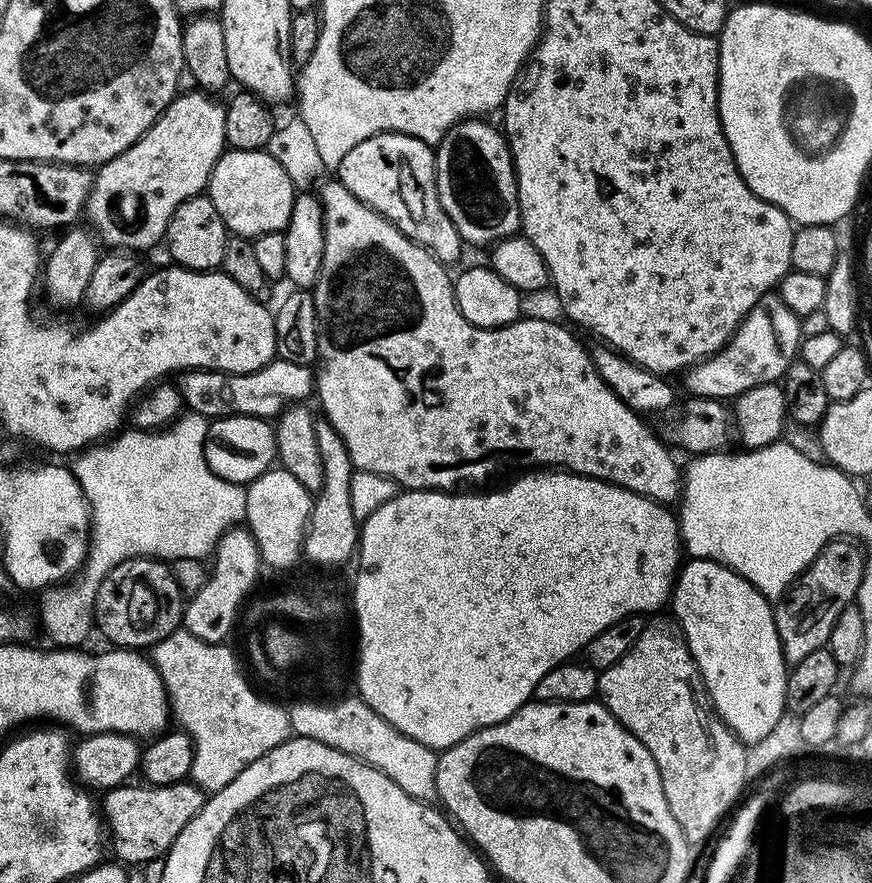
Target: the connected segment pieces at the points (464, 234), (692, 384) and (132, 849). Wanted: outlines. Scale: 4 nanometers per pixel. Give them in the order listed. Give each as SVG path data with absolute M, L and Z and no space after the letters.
M469 118L455 124L453 128L435 145L436 189L442 202L442 210L454 222L461 241L468 244L493 246L521 231L520 207L518 206L518 186L516 168L512 164L512 152L508 149L508 139L499 127L487 124L484 118Z
M778 294L758 298L754 310L746 314L726 346L683 373L685 386L693 397L732 402L746 390L754 390L754 386L783 381L784 372L797 359L800 350L800 322L801 317L785 306Z
M129 782L121 784L119 788L109 788L103 793L102 820L106 825L106 832L112 835L112 848L116 851L115 859L128 864L148 864L151 860L159 861L167 856L170 846L174 846L174 838L186 830L186 822L202 810L206 794L197 784L181 782L178 784L149 784L147 782Z

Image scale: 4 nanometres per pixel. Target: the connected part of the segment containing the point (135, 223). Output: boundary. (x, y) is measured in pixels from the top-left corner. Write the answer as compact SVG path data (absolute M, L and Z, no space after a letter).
M195 90L177 95L172 101L172 105L167 108L154 122L154 126L150 126L150 130L146 130L146 134L142 134L142 138L138 138L138 142L134 142L134 146L130 146L122 154L118 154L112 160L108 160L105 164L99 165L98 171L95 173L92 182L92 192L88 196L88 206L86 209L86 220L90 225L91 231L107 247L112 250L141 250L140 248L152 248L156 243L165 239L168 231L168 224L172 221L174 210L178 206L182 206L182 202L189 200L191 196L201 195L208 187L208 179L214 170L214 166L218 162L218 158L223 156L226 151L226 143L224 138L224 114L225 105L219 104L219 99L210 98L209 93L203 90Z

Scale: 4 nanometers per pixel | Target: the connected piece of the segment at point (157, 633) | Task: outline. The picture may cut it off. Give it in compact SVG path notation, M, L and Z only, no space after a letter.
M135 556L106 574L98 586L92 614L95 627L112 643L109 645L120 650L148 650L181 627L186 592L184 596L172 568L171 563L151 556Z

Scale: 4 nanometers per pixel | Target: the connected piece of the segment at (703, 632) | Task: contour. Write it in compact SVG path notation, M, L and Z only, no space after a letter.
M689 559L679 569L676 583L672 585L671 608L671 615L686 638L690 654L704 679L708 697L712 699L717 714L745 745L757 745L786 713L784 699L790 671L778 638L774 608L768 597L746 582L746 578L718 562Z

